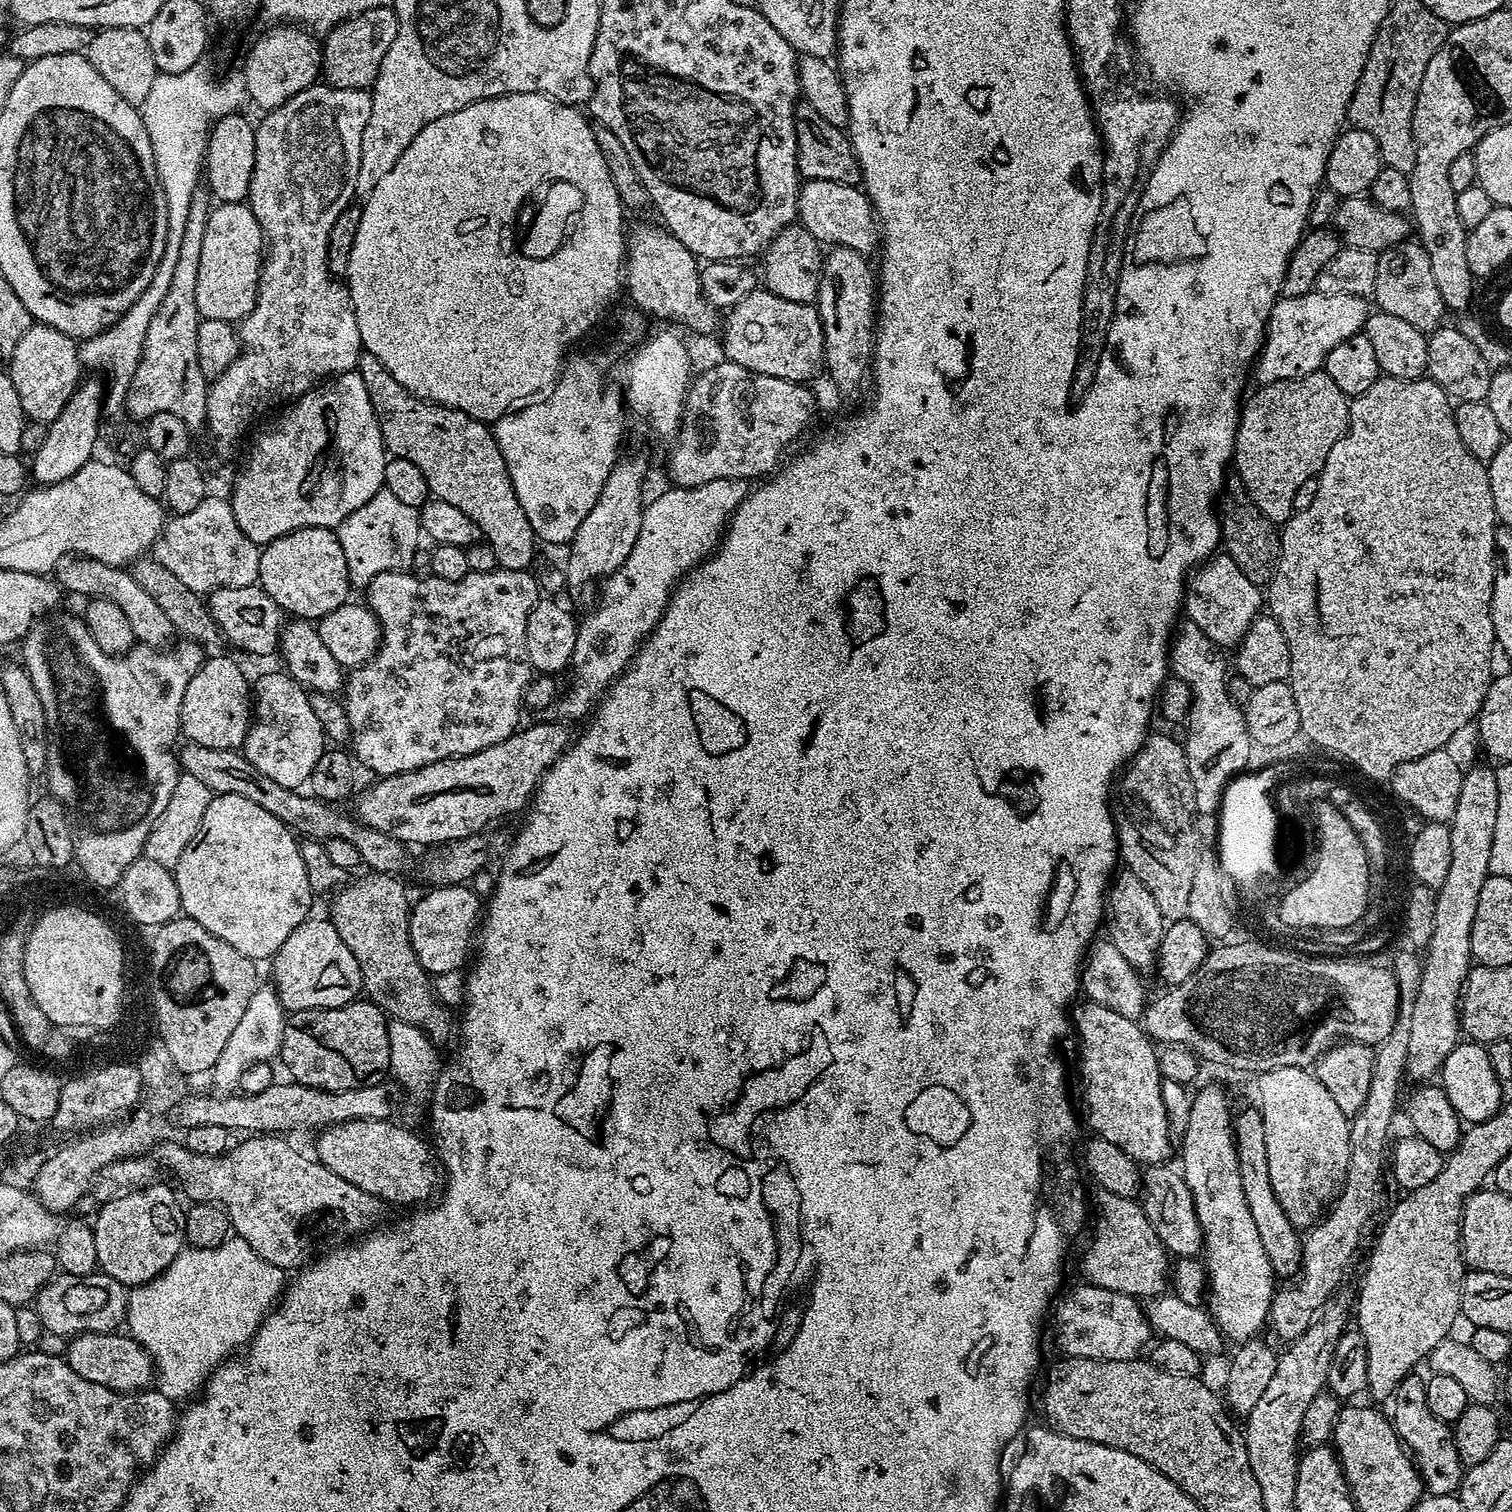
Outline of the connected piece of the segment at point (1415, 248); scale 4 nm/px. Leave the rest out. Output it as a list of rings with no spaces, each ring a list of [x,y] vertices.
[[[1409,238],[1401,244],[1390,246],[1376,257],[1378,275],[1374,277],[1375,307],[1386,314],[1395,314],[1414,326],[1414,330],[1431,334],[1445,323],[1446,309],[1442,302],[1442,293],[1434,283],[1434,273],[1430,267],[1430,258],[1426,250],[1415,239]]]

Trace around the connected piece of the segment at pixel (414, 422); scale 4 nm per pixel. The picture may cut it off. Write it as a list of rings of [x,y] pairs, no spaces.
[[[361,351],[358,371],[362,374],[362,382],[366,382],[366,394],[370,394],[370,406],[374,406],[385,449],[392,456],[401,456],[414,462],[414,466],[422,470],[422,478],[426,478],[429,493],[435,499],[450,502],[450,506],[458,506],[458,510],[462,510],[462,514],[466,514],[466,518],[476,524],[481,537],[494,550],[499,567],[519,572],[531,569],[534,564],[532,555],[536,552],[536,546],[538,547],[538,539],[522,506],[518,506],[518,494],[514,494],[502,450],[498,450],[498,442],[494,442],[491,427],[485,421],[475,420],[465,412],[418,398],[413,392],[394,382],[386,366],[382,366],[382,362],[374,358],[374,354]]]

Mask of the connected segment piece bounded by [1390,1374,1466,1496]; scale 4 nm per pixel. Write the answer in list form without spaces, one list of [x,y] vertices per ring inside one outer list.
[[[1409,1374],[1402,1378],[1402,1382],[1398,1382],[1390,1397],[1390,1419],[1398,1438],[1404,1443],[1409,1456],[1416,1463],[1416,1469],[1420,1471],[1420,1481],[1424,1483],[1425,1493],[1430,1496],[1454,1496],[1459,1493],[1466,1466],[1458,1458],[1453,1425],[1432,1413],[1426,1402],[1425,1377],[1416,1375]]]

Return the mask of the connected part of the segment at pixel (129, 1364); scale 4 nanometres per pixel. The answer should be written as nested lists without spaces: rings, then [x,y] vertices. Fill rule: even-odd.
[[[119,1331],[83,1332],[80,1336],[71,1337],[66,1344],[66,1359],[74,1374],[82,1374],[86,1382],[98,1382],[98,1386],[106,1386],[115,1392],[139,1392],[147,1389],[154,1380],[152,1357],[148,1355],[148,1351],[131,1336],[121,1334]]]

